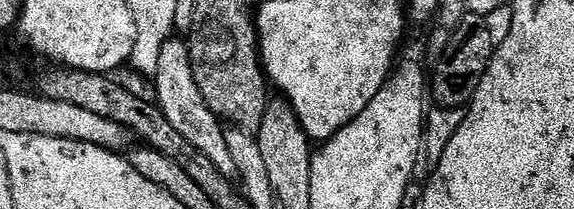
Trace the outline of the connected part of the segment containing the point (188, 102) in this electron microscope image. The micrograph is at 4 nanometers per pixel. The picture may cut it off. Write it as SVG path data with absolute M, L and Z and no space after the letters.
M169 39L163 46L162 52L159 53L159 66L155 73L155 81L157 80L155 103L167 118L167 122L171 122L171 126L175 126L175 130L187 142L191 142L191 146L195 146L195 150L199 150L199 154L205 154L215 166L215 170L219 170L219 174L230 178L236 177L237 170L234 159L231 158L230 151L227 150L226 129L199 94L199 88L189 61L188 43L184 39L177 39Z

